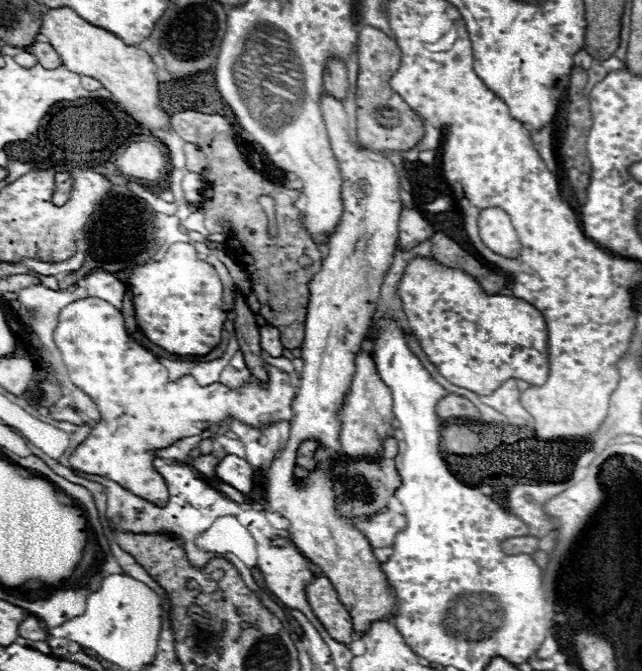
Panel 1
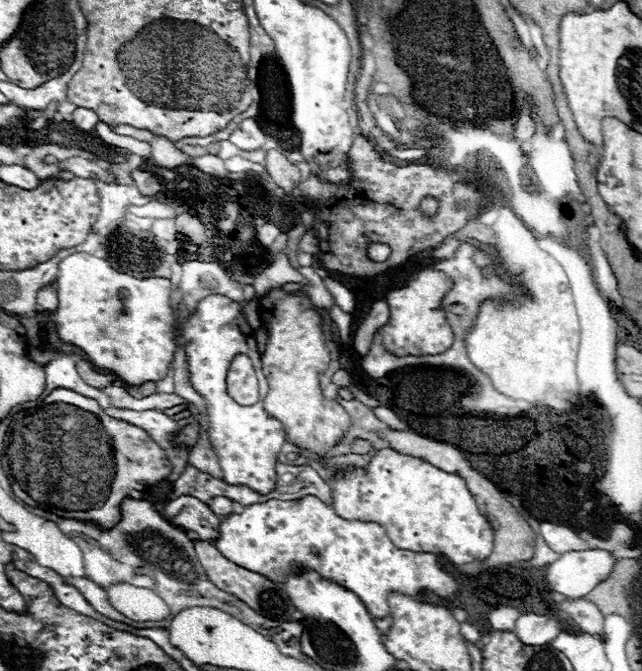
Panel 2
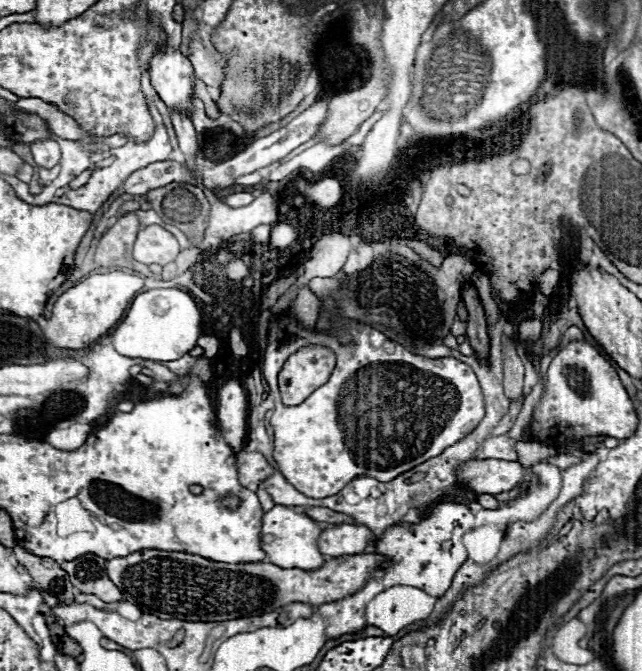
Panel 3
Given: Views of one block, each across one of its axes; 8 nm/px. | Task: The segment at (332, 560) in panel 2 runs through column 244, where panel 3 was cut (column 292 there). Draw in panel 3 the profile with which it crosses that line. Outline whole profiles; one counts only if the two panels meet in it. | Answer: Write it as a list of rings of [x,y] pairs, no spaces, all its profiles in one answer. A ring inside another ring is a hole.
[[[276,504],[262,518],[262,550],[268,554],[268,562],[280,568],[300,568],[300,570],[318,570],[326,556],[318,550],[318,538],[322,526],[310,520],[304,512],[296,512],[292,506]]]

